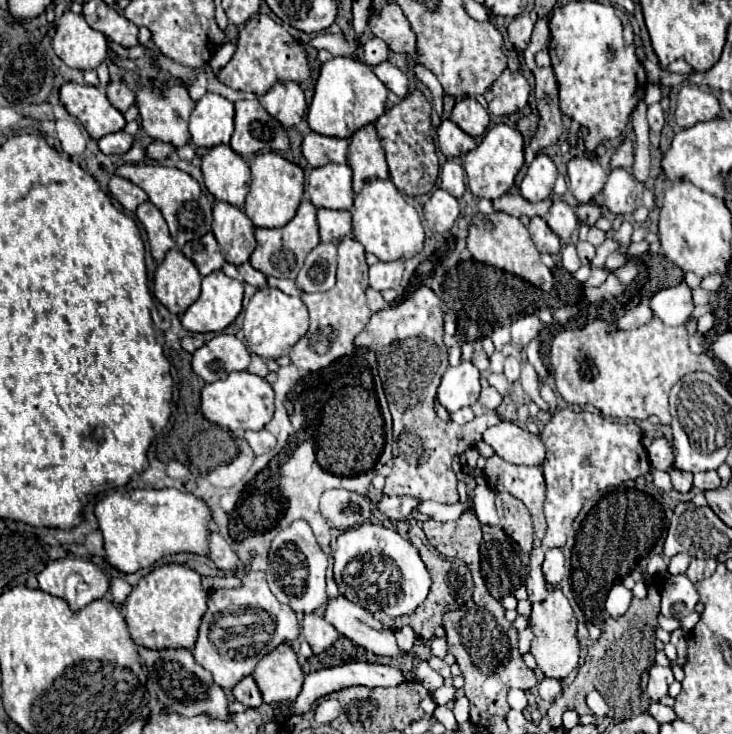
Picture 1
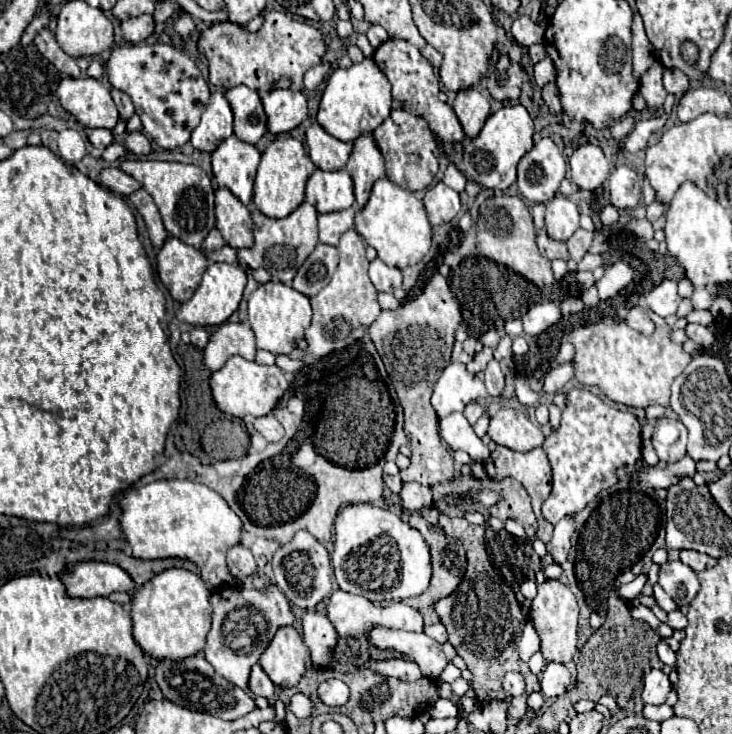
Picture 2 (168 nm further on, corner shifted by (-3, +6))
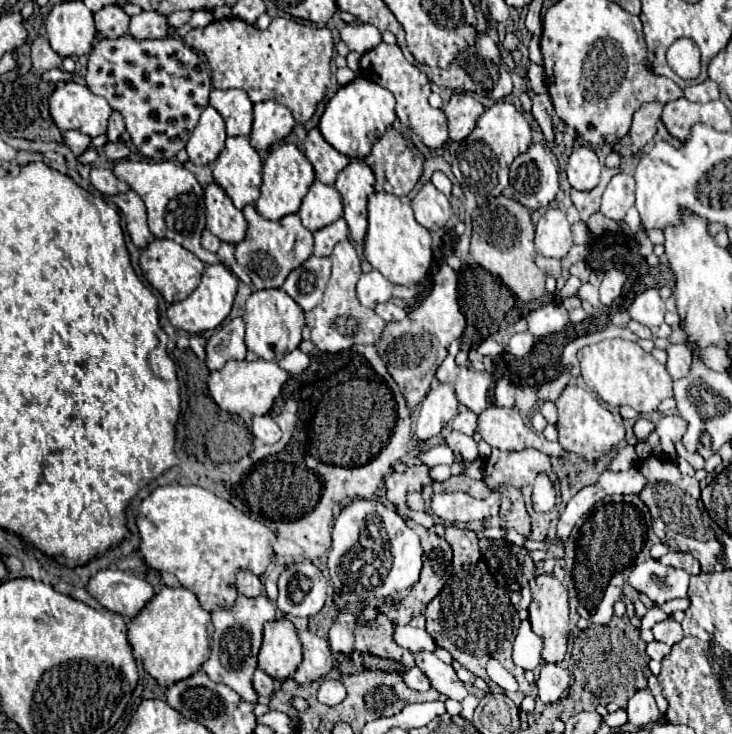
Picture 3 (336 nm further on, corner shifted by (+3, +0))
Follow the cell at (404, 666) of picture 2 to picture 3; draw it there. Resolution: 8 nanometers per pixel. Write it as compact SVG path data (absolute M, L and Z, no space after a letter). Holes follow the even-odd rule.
M416 666L410 668L408 672L404 672L404 684L406 684L408 688L412 688L412 690L418 690L418 692L426 692L426 690L430 688L428 678L426 678Z

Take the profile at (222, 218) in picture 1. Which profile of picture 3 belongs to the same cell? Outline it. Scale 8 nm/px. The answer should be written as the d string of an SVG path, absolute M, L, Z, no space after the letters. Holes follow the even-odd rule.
M210 184L206 188L206 224L208 230L220 240L232 246L240 244L246 236L246 220L242 210L234 208L228 194L218 186Z

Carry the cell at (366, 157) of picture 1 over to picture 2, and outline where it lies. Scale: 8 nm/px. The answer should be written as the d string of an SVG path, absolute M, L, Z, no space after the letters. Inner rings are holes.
M362 134L354 142L354 150L346 164L346 172L354 180L354 196L356 196L356 210L362 210L370 198L372 184L378 178L386 176L384 158L370 134Z

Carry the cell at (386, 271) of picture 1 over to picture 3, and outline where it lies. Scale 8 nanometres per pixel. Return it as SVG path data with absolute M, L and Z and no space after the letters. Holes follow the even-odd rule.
M370 270L360 276L356 292L358 292L358 300L364 306L374 308L376 304L388 302L392 298L392 288L394 288L394 284L388 282L378 270Z

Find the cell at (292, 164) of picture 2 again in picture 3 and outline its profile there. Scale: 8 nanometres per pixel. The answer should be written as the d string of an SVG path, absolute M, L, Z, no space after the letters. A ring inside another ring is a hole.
M278 144L270 150L268 158L264 160L260 198L254 202L254 206L266 220L280 220L288 214L298 212L300 202L306 196L312 182L314 182L314 170L308 158L294 144Z

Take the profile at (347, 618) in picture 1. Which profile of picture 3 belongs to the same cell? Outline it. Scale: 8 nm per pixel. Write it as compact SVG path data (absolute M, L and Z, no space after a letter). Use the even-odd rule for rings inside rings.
M414 652L416 666L428 676L430 686L436 688L440 694L446 694L452 700L462 702L468 694L466 686L456 678L456 672L450 664L444 664L436 658L434 652Z

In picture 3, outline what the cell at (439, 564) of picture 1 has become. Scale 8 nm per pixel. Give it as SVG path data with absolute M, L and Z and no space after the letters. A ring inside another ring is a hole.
M408 522L408 526L420 536L420 542L422 542L422 548L424 548L424 568L422 568L422 574L420 574L418 584L414 584L412 590L408 590L398 602L394 602L394 604L382 604L382 606L380 606L380 610L382 610L394 624L408 624L412 618L422 616L422 614L426 612L428 602L438 596L438 592L444 588L446 580L448 580L450 574L452 574L452 548L450 548L450 544L448 544L444 538L436 536L432 530L428 530L428 528L420 526L420 524Z

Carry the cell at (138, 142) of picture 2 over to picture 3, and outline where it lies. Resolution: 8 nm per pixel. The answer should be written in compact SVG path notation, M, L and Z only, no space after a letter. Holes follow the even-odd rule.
M106 142L106 146L104 146L104 156L106 156L108 160L112 160L112 162L124 160L124 158L130 156L130 148L128 148L126 144L122 144L122 142Z

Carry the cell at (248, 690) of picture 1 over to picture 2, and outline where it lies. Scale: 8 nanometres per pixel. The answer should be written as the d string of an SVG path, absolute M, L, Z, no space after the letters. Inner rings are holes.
M256 664L252 668L252 674L250 674L250 690L256 696L264 696L264 698L272 698L274 696L276 686L272 684L272 680L268 678L268 674L262 670L260 664Z

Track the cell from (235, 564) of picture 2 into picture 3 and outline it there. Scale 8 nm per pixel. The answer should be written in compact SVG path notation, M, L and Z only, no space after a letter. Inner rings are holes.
M242 568L238 574L236 574L236 586L238 586L238 592L248 596L248 598L256 598L260 596L260 580L256 574L248 572L246 568Z

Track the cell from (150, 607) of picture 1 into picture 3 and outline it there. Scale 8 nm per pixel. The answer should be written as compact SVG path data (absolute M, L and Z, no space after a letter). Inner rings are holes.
M184 586L160 588L128 626L128 642L136 652L134 656L142 660L146 672L162 686L170 686L200 670L210 656L210 638L210 614L200 606L196 594Z

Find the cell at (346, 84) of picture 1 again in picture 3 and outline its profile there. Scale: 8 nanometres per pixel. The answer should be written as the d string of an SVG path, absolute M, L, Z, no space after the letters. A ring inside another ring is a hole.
M358 76L346 86L340 86L338 92L326 102L318 130L324 136L324 140L330 146L334 146L338 152L350 158L358 158L368 154L368 140L366 140L368 134L380 136L388 126L392 126L394 120L396 120L396 112L394 112L392 92L388 92L376 82L366 80L364 76Z

